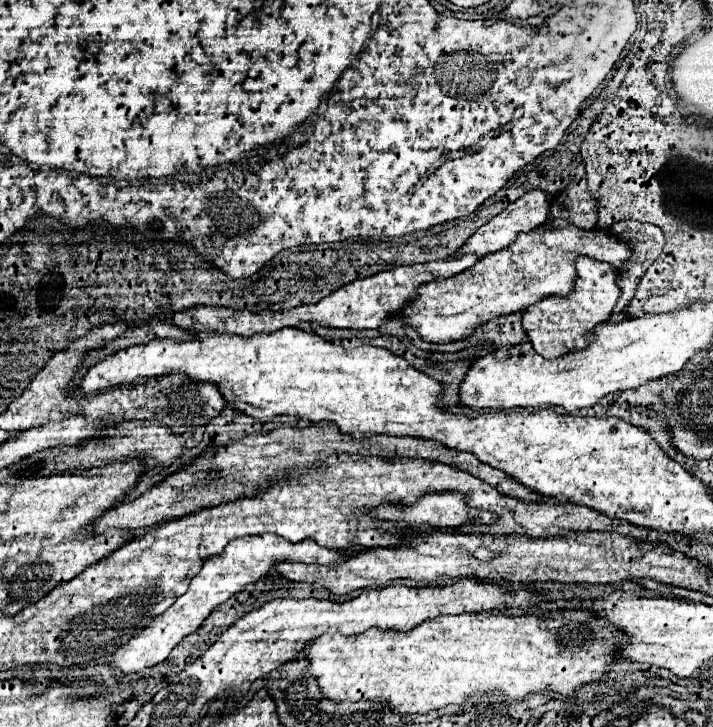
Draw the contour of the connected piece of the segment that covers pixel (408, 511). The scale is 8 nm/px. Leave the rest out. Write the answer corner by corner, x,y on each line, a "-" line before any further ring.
438,492
426,494
414,506
392,506
384,504
376,512
376,518
402,520
412,526
434,526
434,528
456,528
472,520
480,524
490,524
494,516
484,510
474,510
464,504
464,496
458,492

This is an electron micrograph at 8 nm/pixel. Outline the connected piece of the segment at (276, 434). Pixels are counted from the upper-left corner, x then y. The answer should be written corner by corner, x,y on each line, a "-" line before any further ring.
280,426
272,430
266,436
246,436
238,442
230,442
228,446
220,446
214,452
206,452
204,456
196,458
194,462
186,464
180,472
174,476
168,476
160,486
150,488
142,496
138,496
132,502
122,502
110,512
106,512
102,518
96,520
96,532
104,532
112,526
116,528
150,528
158,524
160,520
166,518
180,518
188,512
196,512
200,508
210,508
218,506
228,500
244,498
244,496
256,496
264,494
270,486
272,480
282,478
290,466
298,468
312,468
312,466
324,466
328,456
336,456
340,452
346,454
356,454
362,458
368,456
378,456
384,460
410,460
410,458
424,458
432,462
444,462
454,468
460,468
464,472
470,472
472,476
492,484
498,492
512,496
512,498
522,498
526,502
536,502
540,496
536,496
532,490
522,486
520,482
512,480
508,474
480,462
474,454
460,452
446,448
444,444
436,440
424,440
424,438
398,438
398,436
368,436
368,438
354,438
350,434
342,434
336,428
330,426
308,426
308,428
290,428
290,426

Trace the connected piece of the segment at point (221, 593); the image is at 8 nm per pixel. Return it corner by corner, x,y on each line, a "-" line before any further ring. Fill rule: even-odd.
274,534
236,538
234,542
230,542
226,546
226,550
222,554
210,556
204,562
202,570
192,578
186,594
182,594
164,614
156,616
136,638
132,638
128,644
116,648
112,652
110,664
120,668
124,674
130,674
130,672
140,672
140,670
144,670
148,666
164,662
168,658
168,654
172,652
172,648
182,638
186,638
188,634
196,632
216,606
226,602
230,596
238,594
244,586
262,580
264,576
270,574
270,570
274,570
280,562
286,562
286,560
288,562
304,562
304,564
338,566
340,562
348,560
348,554
344,550
322,548
312,538
310,540
302,540
298,544
290,544
284,538
274,536

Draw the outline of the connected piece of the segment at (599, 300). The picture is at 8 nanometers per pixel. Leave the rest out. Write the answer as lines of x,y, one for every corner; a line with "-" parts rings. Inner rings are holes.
580,256
576,260
576,288
564,298
544,298
542,302
528,306
522,316
522,326
534,346
534,350
544,358
558,358
572,350
584,350
592,342
594,326
606,322
612,316
614,306
620,298
620,288
616,284
618,274
612,266

